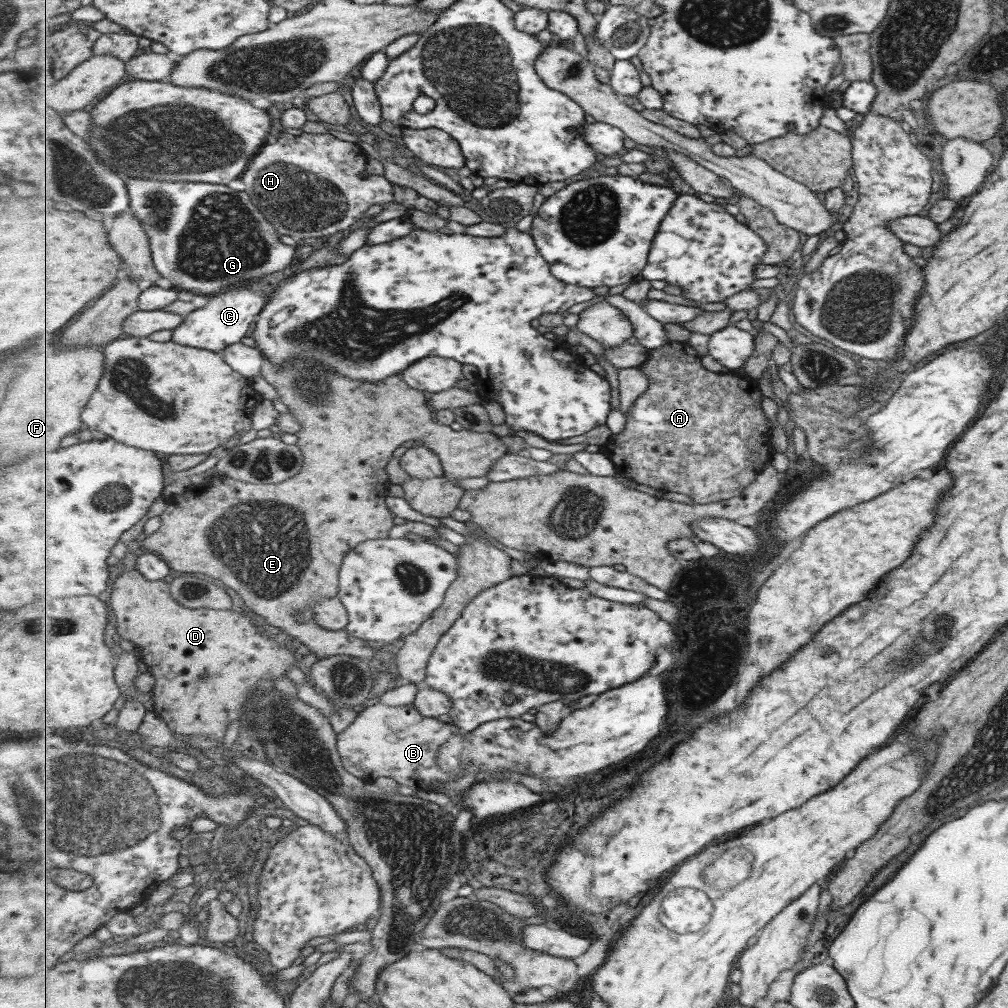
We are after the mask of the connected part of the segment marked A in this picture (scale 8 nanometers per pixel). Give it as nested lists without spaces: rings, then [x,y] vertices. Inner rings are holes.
[[[677,340],[650,349],[649,358],[640,366],[650,380],[647,395],[643,394],[631,406],[623,436],[611,437],[601,453],[616,465],[616,472],[637,484],[647,487],[653,484],[657,490],[681,492],[696,504],[713,504],[743,495],[758,480],[759,473],[770,465],[776,451],[757,380],[732,370],[711,372],[701,364],[701,357],[689,343]],[[649,422],[659,424],[659,436],[655,436]]]

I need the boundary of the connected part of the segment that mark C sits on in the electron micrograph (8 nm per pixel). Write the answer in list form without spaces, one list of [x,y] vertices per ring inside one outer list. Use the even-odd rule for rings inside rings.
[[[251,284],[227,289],[222,293],[209,297],[204,307],[194,310],[190,315],[186,315],[186,321],[182,322],[177,329],[173,330],[171,340],[197,348],[212,350],[221,353],[227,346],[241,342],[251,324],[257,322],[263,309],[271,300],[263,292],[255,292]]]

